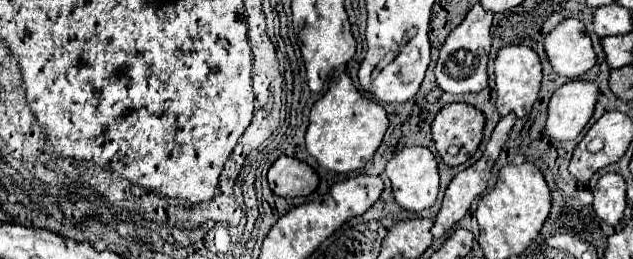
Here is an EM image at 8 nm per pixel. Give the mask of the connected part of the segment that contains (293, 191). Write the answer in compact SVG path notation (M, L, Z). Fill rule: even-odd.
M280 156L268 170L268 184L282 198L308 196L318 188L318 174L298 158Z

